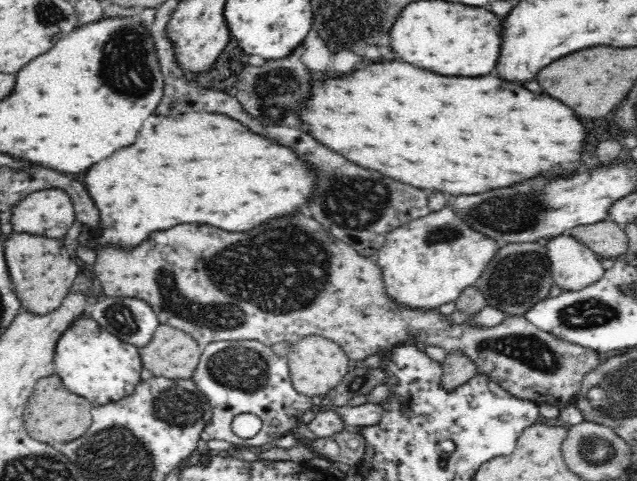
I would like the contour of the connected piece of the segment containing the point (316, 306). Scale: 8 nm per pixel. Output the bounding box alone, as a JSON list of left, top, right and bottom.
[93,214,600,407]

